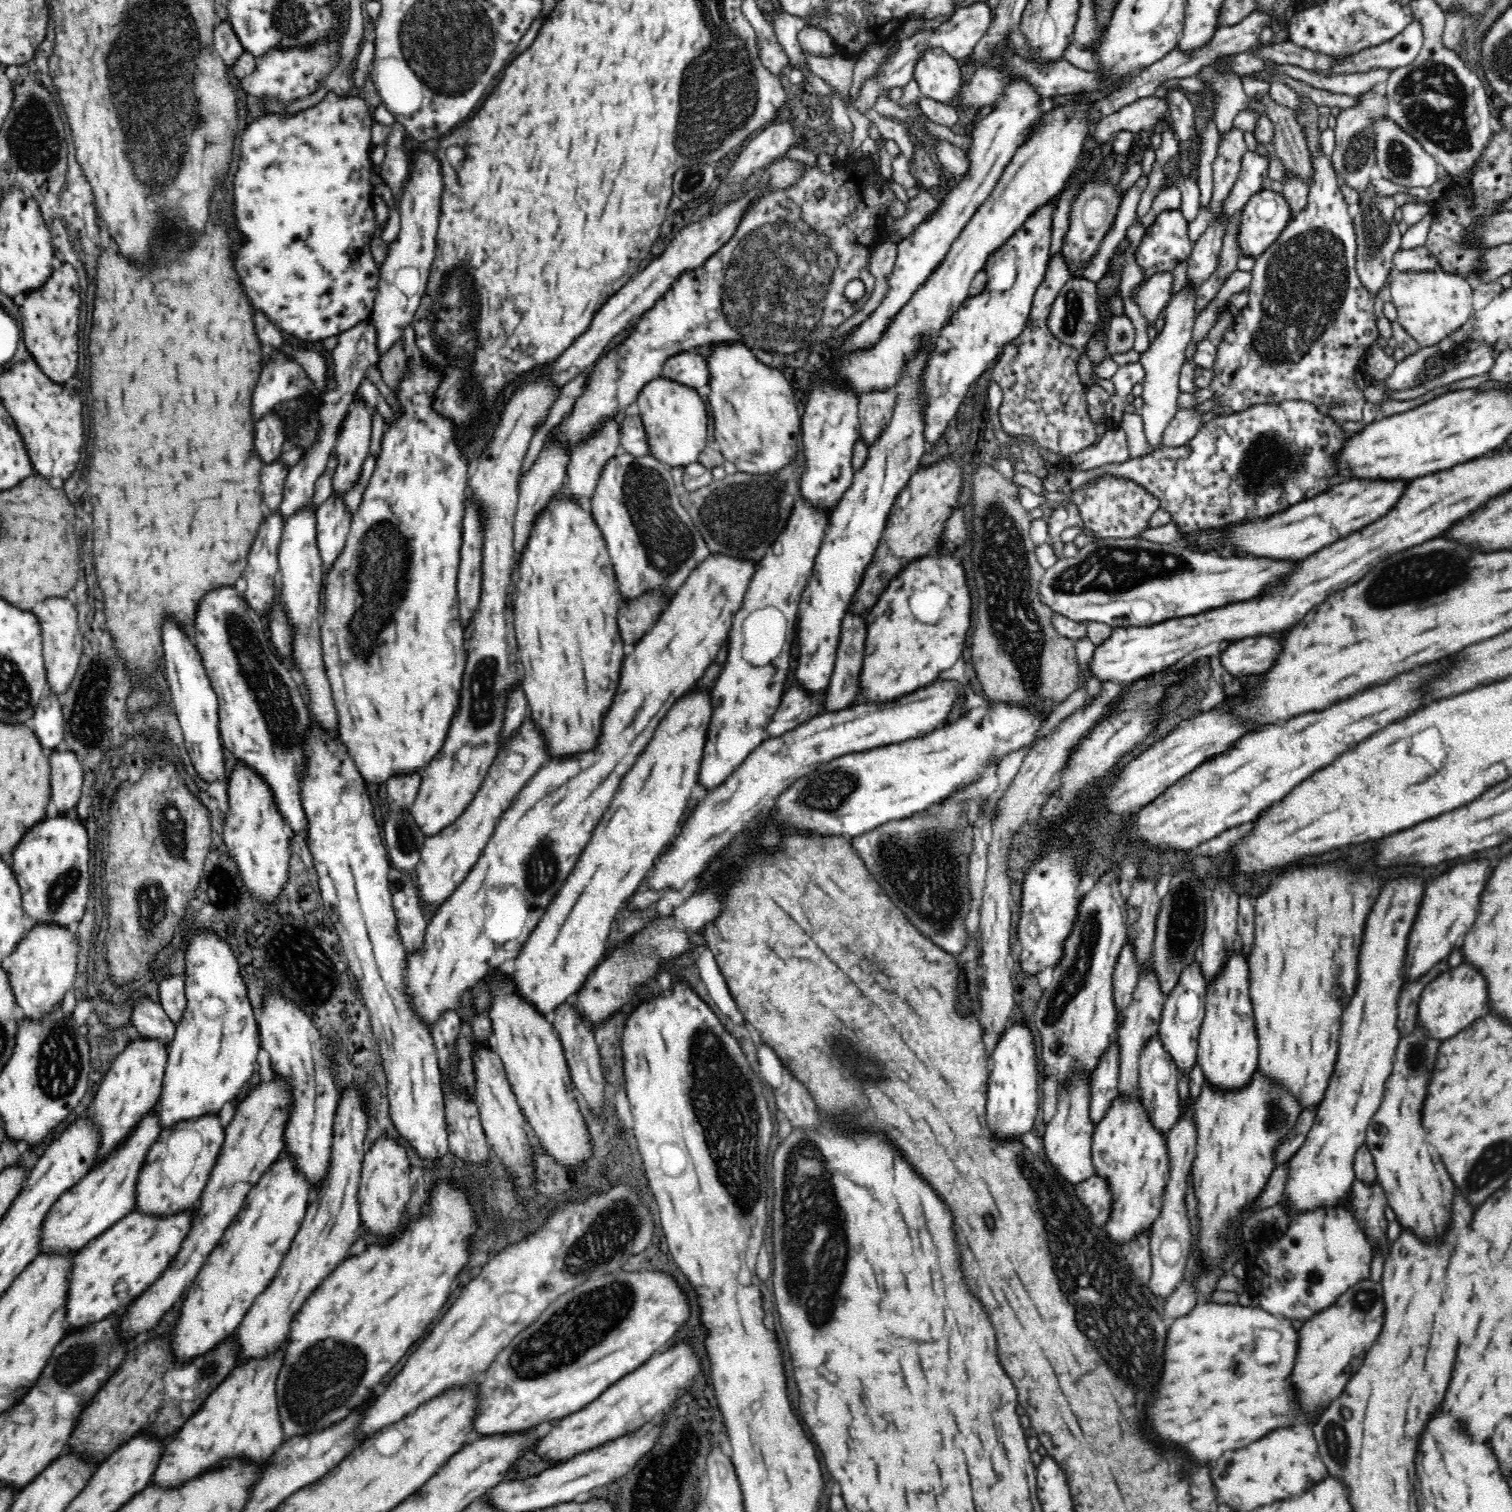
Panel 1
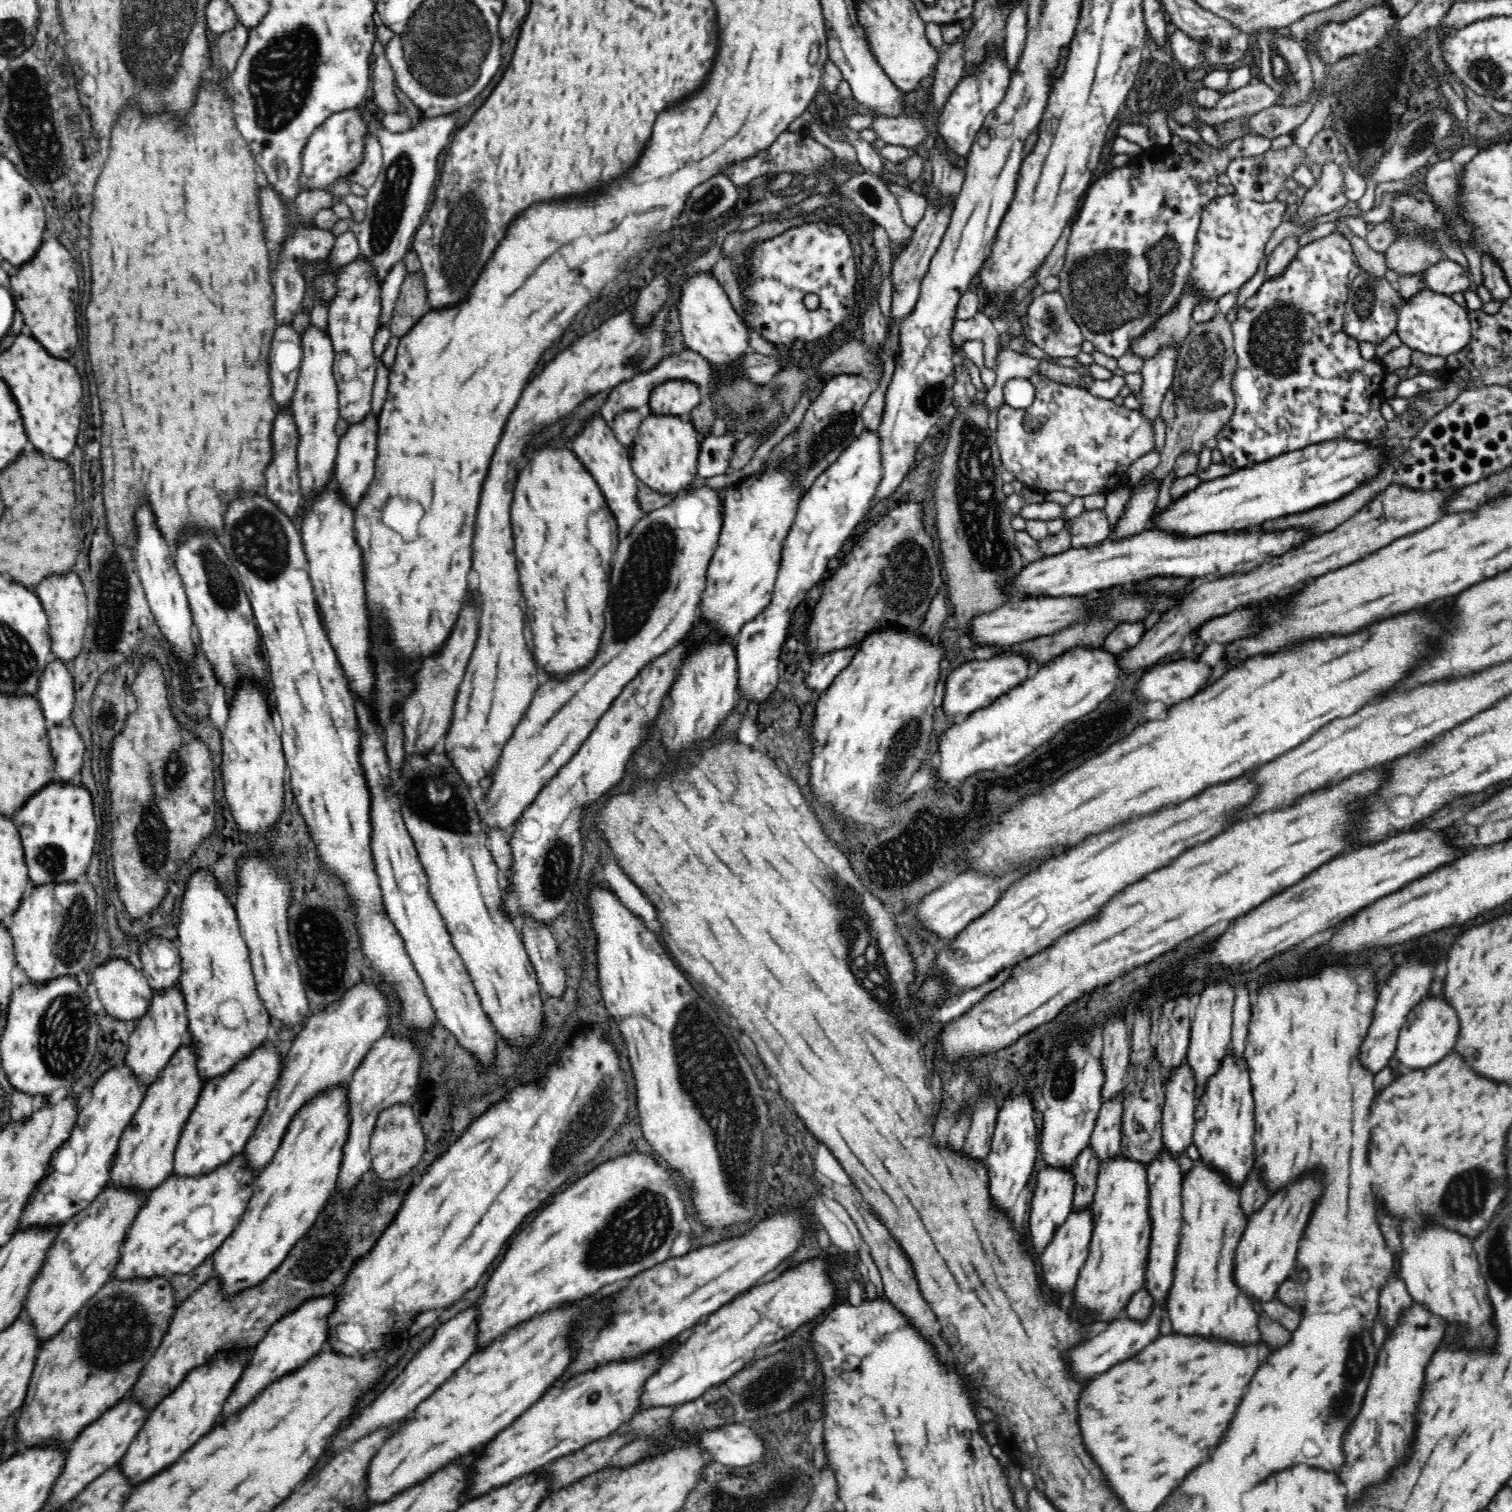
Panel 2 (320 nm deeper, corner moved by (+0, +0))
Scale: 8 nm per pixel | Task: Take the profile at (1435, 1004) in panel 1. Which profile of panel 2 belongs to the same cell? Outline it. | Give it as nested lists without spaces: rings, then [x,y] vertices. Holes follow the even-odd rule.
[[[1423,998],[1410,1012],[1405,1025],[1399,1032],[1394,1059],[1400,1063],[1403,1071],[1428,1068],[1440,1062],[1454,1048],[1458,1038],[1458,1016],[1446,999]]]

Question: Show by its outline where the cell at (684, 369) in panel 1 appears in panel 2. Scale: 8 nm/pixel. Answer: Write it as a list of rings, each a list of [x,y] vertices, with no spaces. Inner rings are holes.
[[[669,380],[654,388],[645,412],[689,418],[690,412],[700,402],[700,388],[693,382]]]

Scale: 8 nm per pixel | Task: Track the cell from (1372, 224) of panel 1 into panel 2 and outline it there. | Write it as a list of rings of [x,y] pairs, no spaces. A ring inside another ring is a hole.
[[[1360,271],[1353,280],[1349,298],[1345,304],[1342,330],[1360,342],[1379,345],[1396,332],[1398,313],[1404,301],[1386,279],[1376,279],[1366,271]]]

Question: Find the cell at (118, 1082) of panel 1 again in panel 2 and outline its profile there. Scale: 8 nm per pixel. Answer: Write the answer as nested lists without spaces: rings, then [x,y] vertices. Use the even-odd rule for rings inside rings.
[[[178,983],[166,990],[154,991],[150,1008],[146,1010],[144,1016],[136,1020],[136,1023],[137,1027],[132,1031],[127,1042],[125,1064],[140,1082],[151,1085],[188,1035],[187,1008],[184,993]]]

